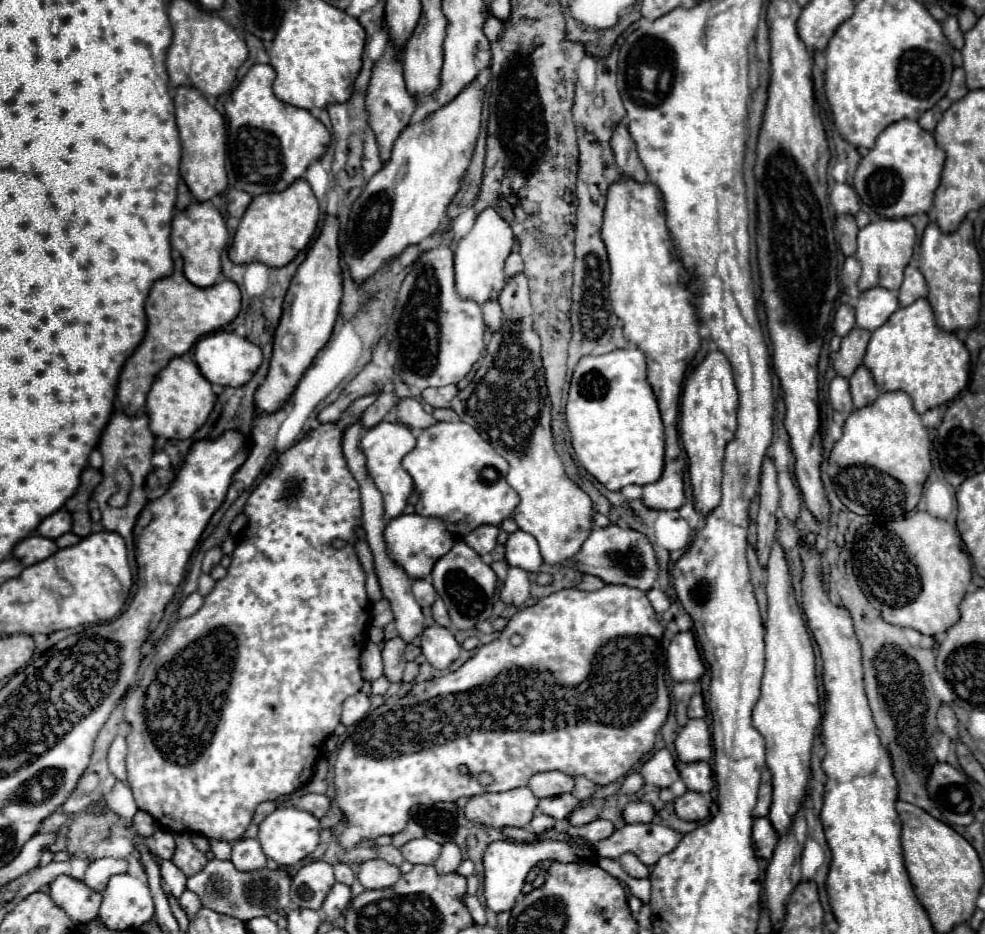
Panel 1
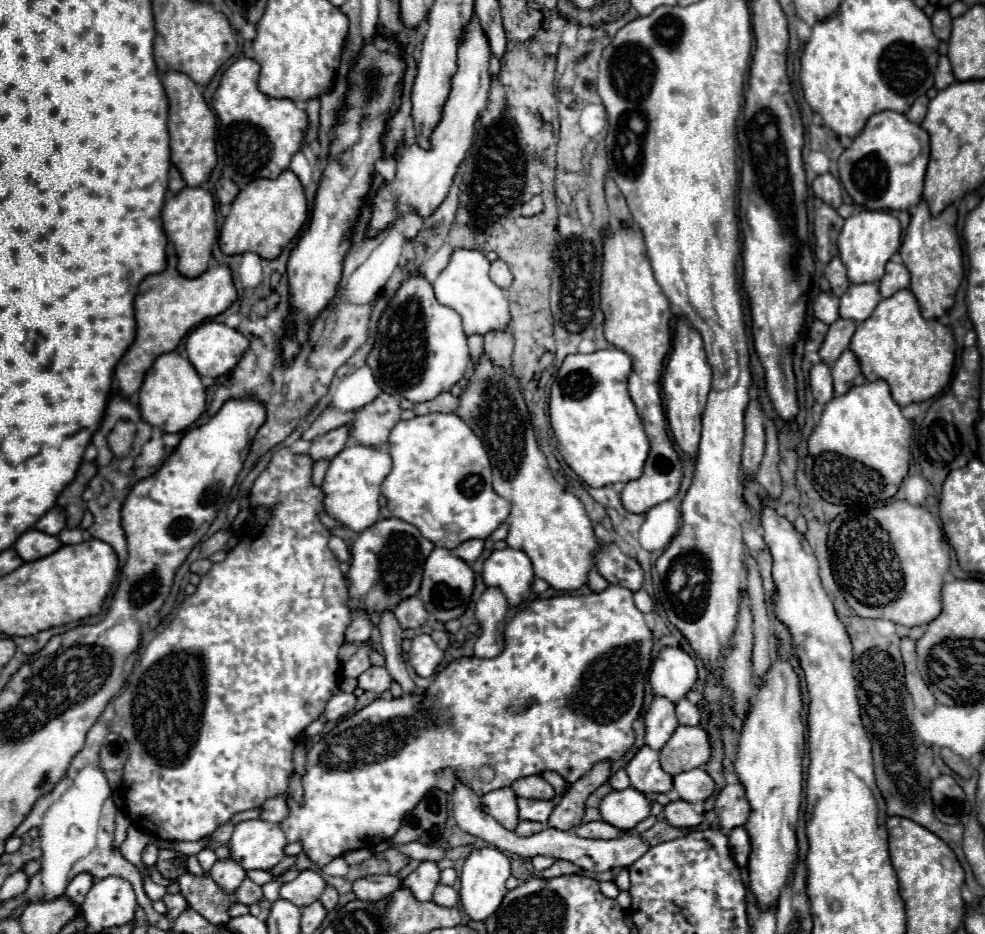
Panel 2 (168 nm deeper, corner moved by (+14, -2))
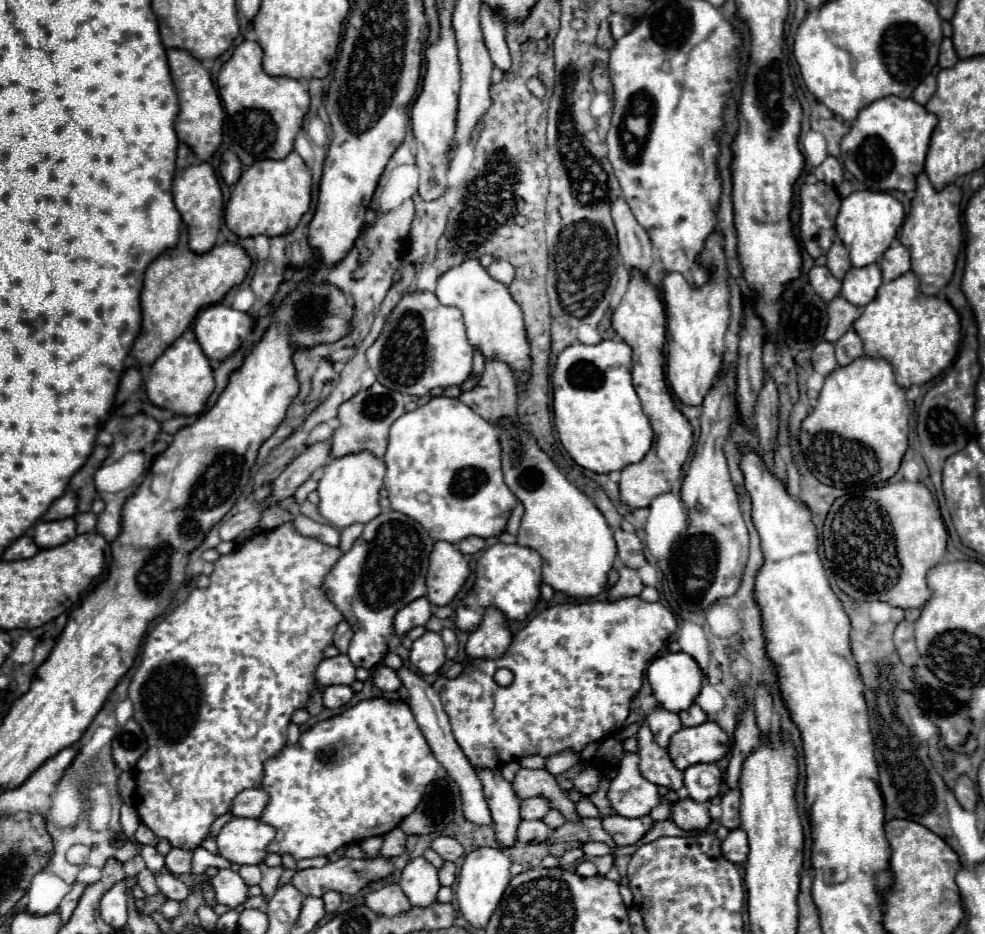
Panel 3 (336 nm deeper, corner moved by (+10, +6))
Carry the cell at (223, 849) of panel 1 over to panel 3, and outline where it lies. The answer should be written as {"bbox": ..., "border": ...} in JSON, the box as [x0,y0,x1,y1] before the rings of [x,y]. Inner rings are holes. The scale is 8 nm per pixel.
{"bbox":[190,847,230,873],"border":[[[198,847],[192,855],[192,869],[190,873],[204,873],[208,867],[218,867],[218,869],[226,869],[230,867],[230,861],[226,861],[220,855],[214,855],[202,847]]]}

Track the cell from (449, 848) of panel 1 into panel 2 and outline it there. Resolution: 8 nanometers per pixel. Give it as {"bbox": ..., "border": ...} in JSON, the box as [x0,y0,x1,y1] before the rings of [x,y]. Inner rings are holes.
{"bbox":[402,861,440,901],"border":[[[424,861],[416,871],[412,871],[402,885],[408,887],[418,901],[430,901],[432,891],[440,881],[440,867],[434,861]]]}

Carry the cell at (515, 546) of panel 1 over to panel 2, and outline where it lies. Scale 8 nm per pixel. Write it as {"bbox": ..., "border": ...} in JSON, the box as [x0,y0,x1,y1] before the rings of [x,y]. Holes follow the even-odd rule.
{"bbox":[482,547,534,605],"border":[[[512,547],[492,551],[484,563],[482,579],[488,587],[500,587],[510,605],[518,605],[530,591],[534,579],[532,563],[524,551]]]}

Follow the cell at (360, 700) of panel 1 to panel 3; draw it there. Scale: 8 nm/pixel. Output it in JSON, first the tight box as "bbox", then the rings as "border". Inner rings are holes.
{"bbox":[322,685,354,709],"border":[[[330,685],[324,689],[322,697],[324,697],[324,707],[328,709],[336,709],[346,705],[352,699],[354,691],[348,685]]]}

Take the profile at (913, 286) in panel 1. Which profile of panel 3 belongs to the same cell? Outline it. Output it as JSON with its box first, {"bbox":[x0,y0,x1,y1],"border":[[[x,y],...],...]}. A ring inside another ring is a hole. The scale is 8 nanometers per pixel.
{"bbox":[878,243,910,283],"border":[[[900,243],[892,245],[880,259],[878,259],[878,267],[882,271],[882,281],[888,283],[900,275],[904,275],[910,269],[910,255],[908,249]]]}

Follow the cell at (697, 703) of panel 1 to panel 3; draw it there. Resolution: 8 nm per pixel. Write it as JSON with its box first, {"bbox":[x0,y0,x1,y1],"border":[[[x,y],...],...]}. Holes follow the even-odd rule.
{"bbox":[680,703,708,727],"border":[[[694,703],[690,709],[686,709],[686,711],[680,713],[680,719],[682,719],[682,725],[684,725],[684,727],[694,727],[694,725],[704,723],[708,717],[706,717],[706,713]]]}

